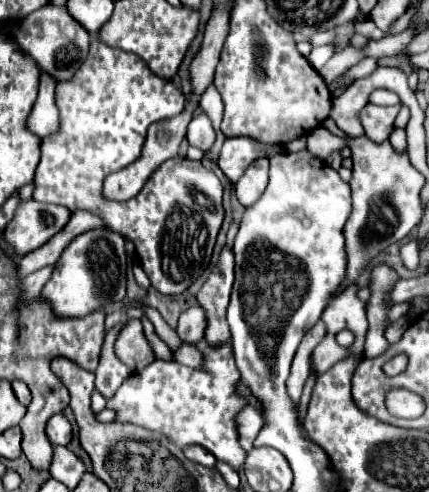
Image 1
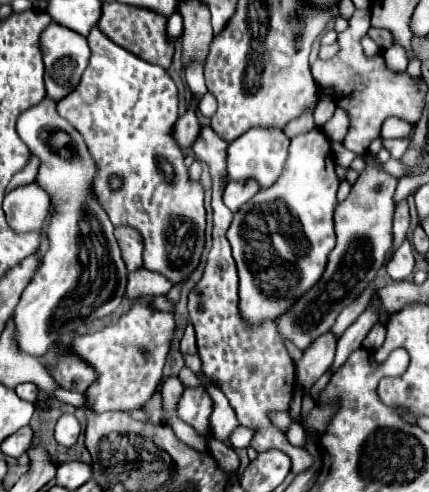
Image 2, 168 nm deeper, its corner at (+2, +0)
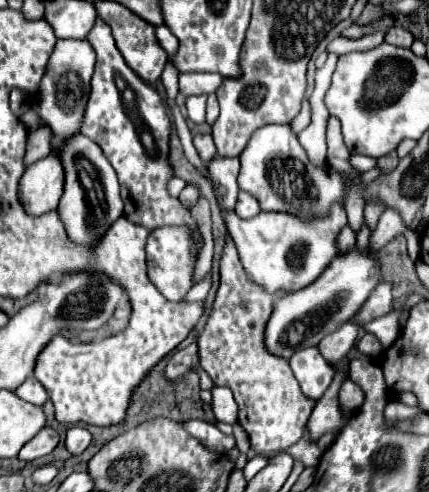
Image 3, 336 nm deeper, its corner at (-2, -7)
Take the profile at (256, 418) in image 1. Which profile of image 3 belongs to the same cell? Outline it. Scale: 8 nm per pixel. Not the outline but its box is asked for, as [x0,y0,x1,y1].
[211,388,237,424]

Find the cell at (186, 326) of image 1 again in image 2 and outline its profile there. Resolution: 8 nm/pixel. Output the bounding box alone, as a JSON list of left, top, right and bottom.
[181,325,197,355]

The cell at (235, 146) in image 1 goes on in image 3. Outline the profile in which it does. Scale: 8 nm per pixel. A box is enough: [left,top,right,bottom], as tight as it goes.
[239,124,347,218]

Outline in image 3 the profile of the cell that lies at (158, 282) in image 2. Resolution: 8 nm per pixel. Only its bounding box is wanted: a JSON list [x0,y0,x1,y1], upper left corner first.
[146,226,195,302]

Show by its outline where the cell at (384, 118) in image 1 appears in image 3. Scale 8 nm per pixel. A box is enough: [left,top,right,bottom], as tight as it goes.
[351,156,377,172]

